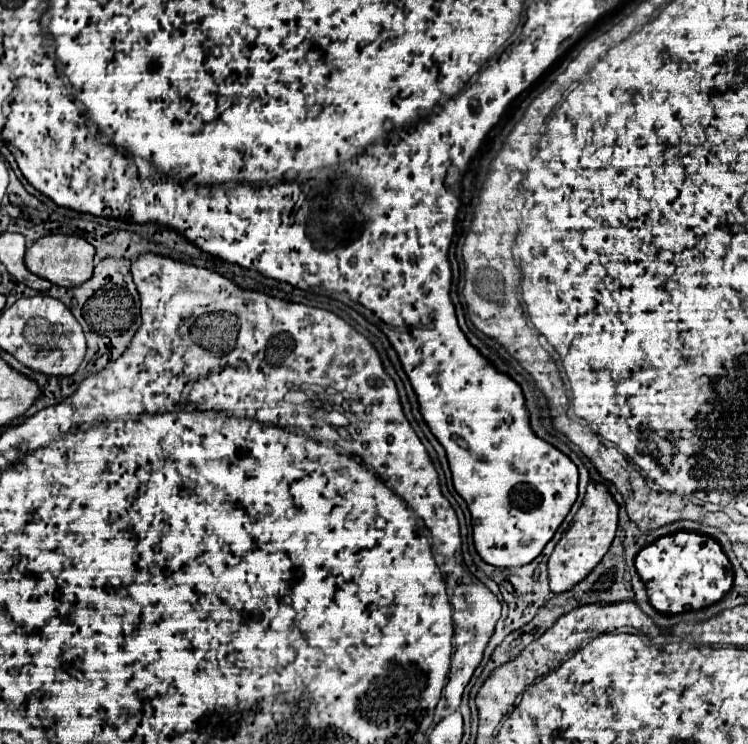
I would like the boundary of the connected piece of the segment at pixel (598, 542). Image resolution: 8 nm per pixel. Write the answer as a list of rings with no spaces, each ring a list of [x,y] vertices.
[[[590,481],[586,489],[586,497],[582,501],[582,507],[574,515],[572,527],[562,535],[562,541],[558,541],[556,551],[552,551],[548,559],[548,577],[550,577],[550,589],[554,593],[564,593],[572,589],[578,581],[582,581],[606,555],[614,533],[618,525],[618,503],[610,495],[604,483]]]

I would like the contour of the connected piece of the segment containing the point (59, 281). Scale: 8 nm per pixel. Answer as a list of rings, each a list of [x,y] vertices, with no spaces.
[[[46,235],[34,241],[26,251],[26,267],[54,285],[62,287],[76,287],[90,279],[94,271],[94,247],[82,237],[68,237],[68,235]]]

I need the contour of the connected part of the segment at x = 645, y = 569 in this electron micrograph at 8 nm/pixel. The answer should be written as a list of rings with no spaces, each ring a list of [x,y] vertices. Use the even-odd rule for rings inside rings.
[[[676,531],[646,545],[636,555],[636,571],[648,589],[650,603],[660,613],[672,615],[688,609],[702,609],[720,601],[732,587],[732,565],[720,543],[694,531]]]

